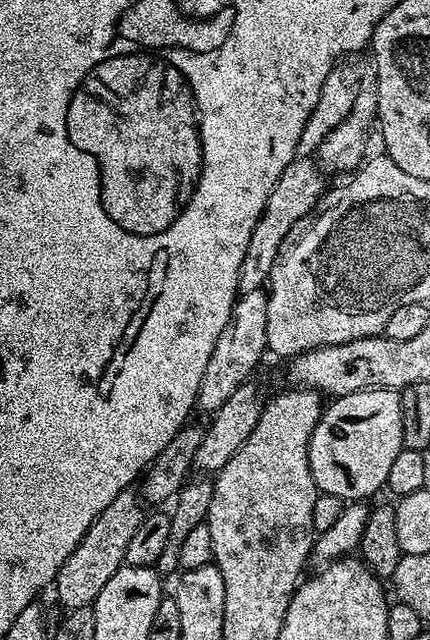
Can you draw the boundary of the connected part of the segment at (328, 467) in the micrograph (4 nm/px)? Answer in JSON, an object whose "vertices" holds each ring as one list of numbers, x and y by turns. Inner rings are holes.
{"vertices":[[361,389,343,397,335,397,323,408,322,418,316,423,308,443,308,467,319,493,336,495,346,503,358,503,363,499,370,499,366,497,385,486,388,470,401,449,399,394,392,389]]}

